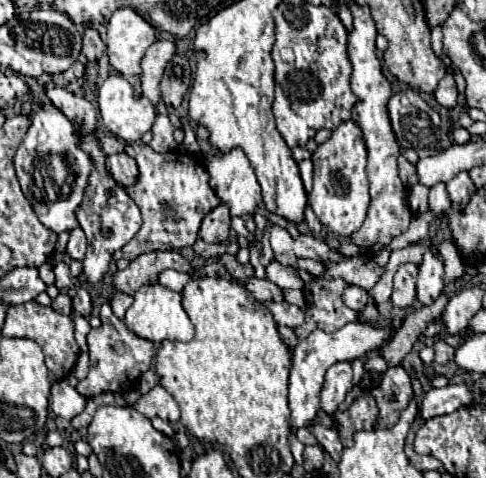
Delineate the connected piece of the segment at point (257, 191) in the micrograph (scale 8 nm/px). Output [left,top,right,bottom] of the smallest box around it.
[205,148,301,236]

